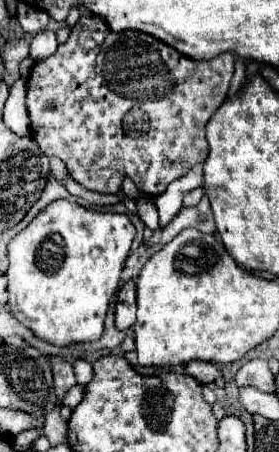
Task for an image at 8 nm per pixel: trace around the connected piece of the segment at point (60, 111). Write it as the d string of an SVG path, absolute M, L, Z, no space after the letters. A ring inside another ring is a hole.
M85 16L85 18L81 18L81 20L75 24L75 28L73 28L71 34L69 34L69 40L67 40L65 44L59 44L59 48L57 48L57 52L55 52L53 56L35 62L35 66L33 66L33 70L31 70L31 74L29 74L29 78L27 78L27 98L25 98L25 104L27 104L29 118L31 118L33 140L39 142L39 148L43 150L45 156L57 156L57 158L61 158L61 160L67 164L67 168L69 168L73 180L77 180L77 182L79 182L81 186L85 186L87 190L93 190L93 192L99 192L99 194L117 194L117 192L121 192L123 180L125 180L125 176L127 176L127 178L131 178L143 192L151 194L151 196L159 196L159 194L165 192L165 188L167 188L173 180L185 176L195 164L203 164L203 162L205 162L207 152L209 152L207 138L205 138L205 126L207 126L211 114L221 106L221 102L223 102L225 96L227 96L227 90L229 90L233 72L235 72L233 60L235 60L235 56L227 52L227 54L221 54L221 56L217 56L217 58L213 58L213 60L199 60L199 62L197 62L197 60L191 60L191 58L179 54L175 48L163 44L161 40L157 40L157 38L153 38L153 36L149 36L149 34L143 34L143 32L135 32L135 30L125 32L125 44L123 44L123 32L113 32L99 16ZM133 108L141 108L141 110L147 114L147 118L149 118L149 130L143 132L143 134L139 134L139 136L129 136L129 134L123 130L123 118L125 118L125 114L127 114L129 110L133 110Z

